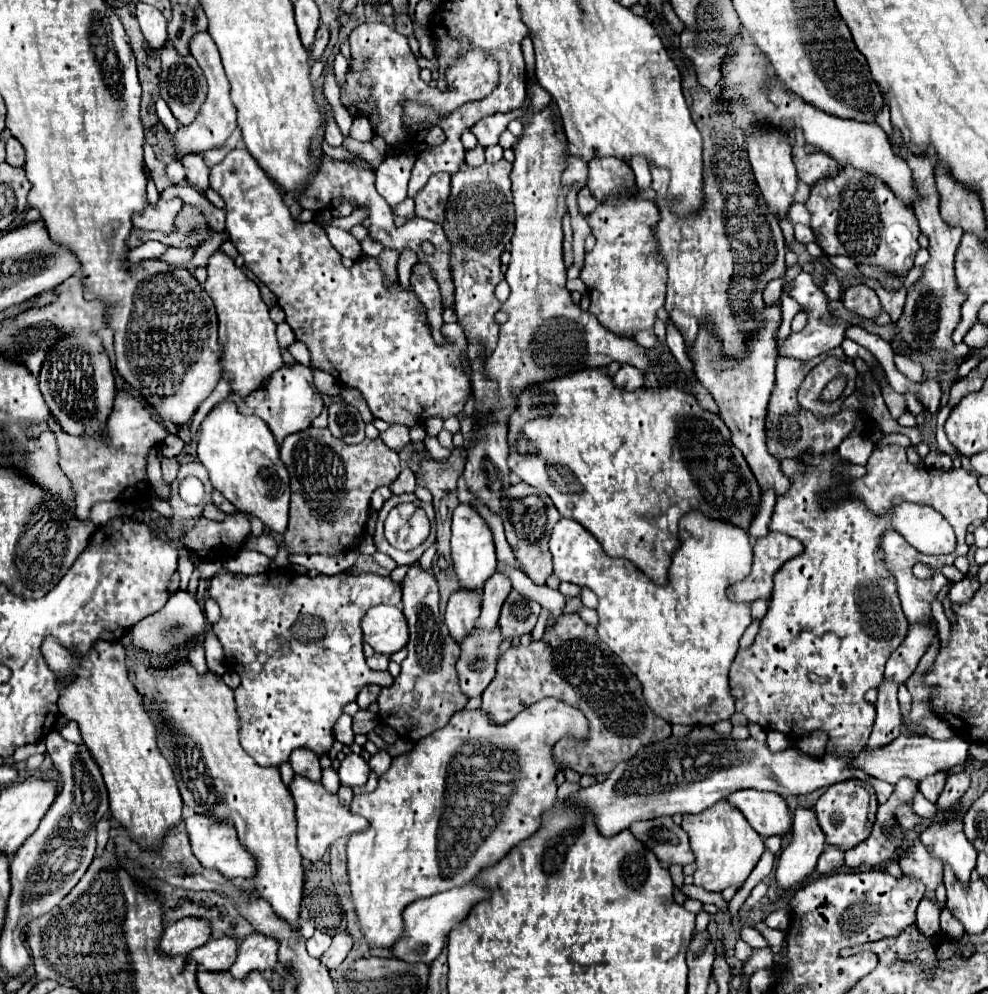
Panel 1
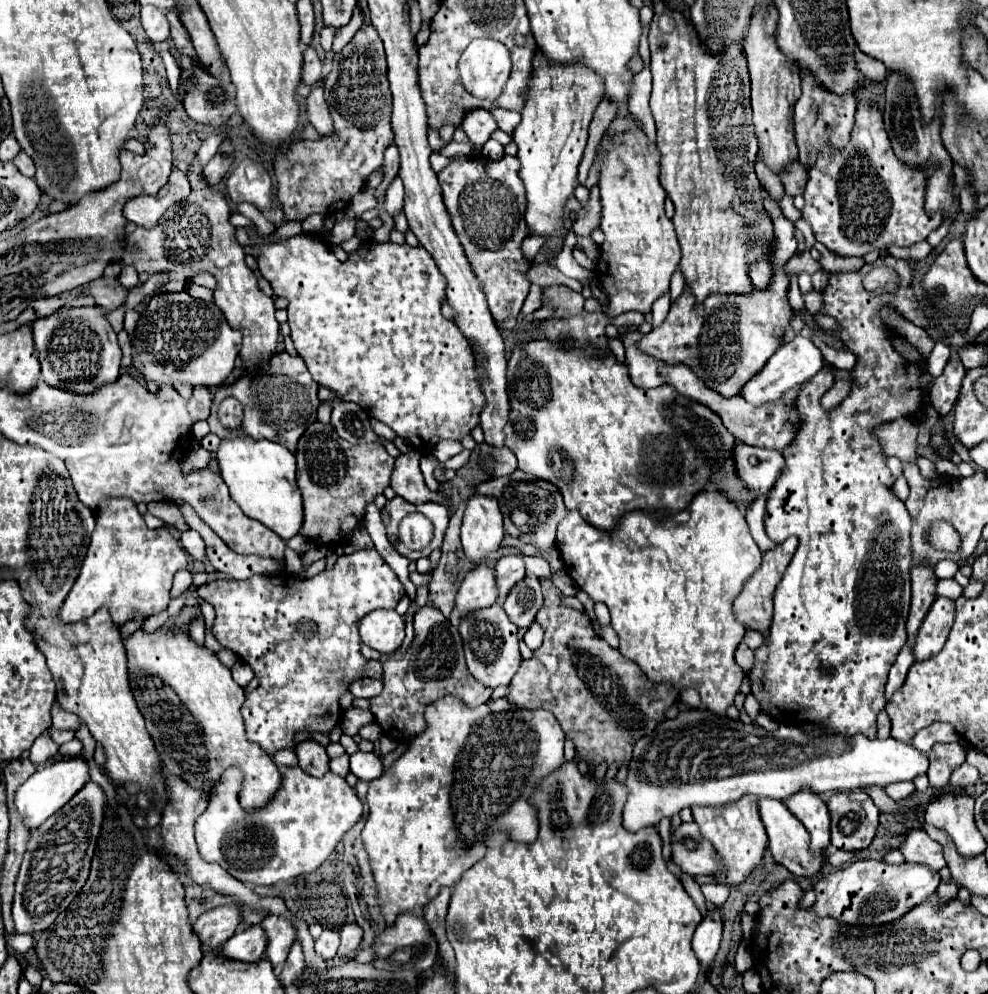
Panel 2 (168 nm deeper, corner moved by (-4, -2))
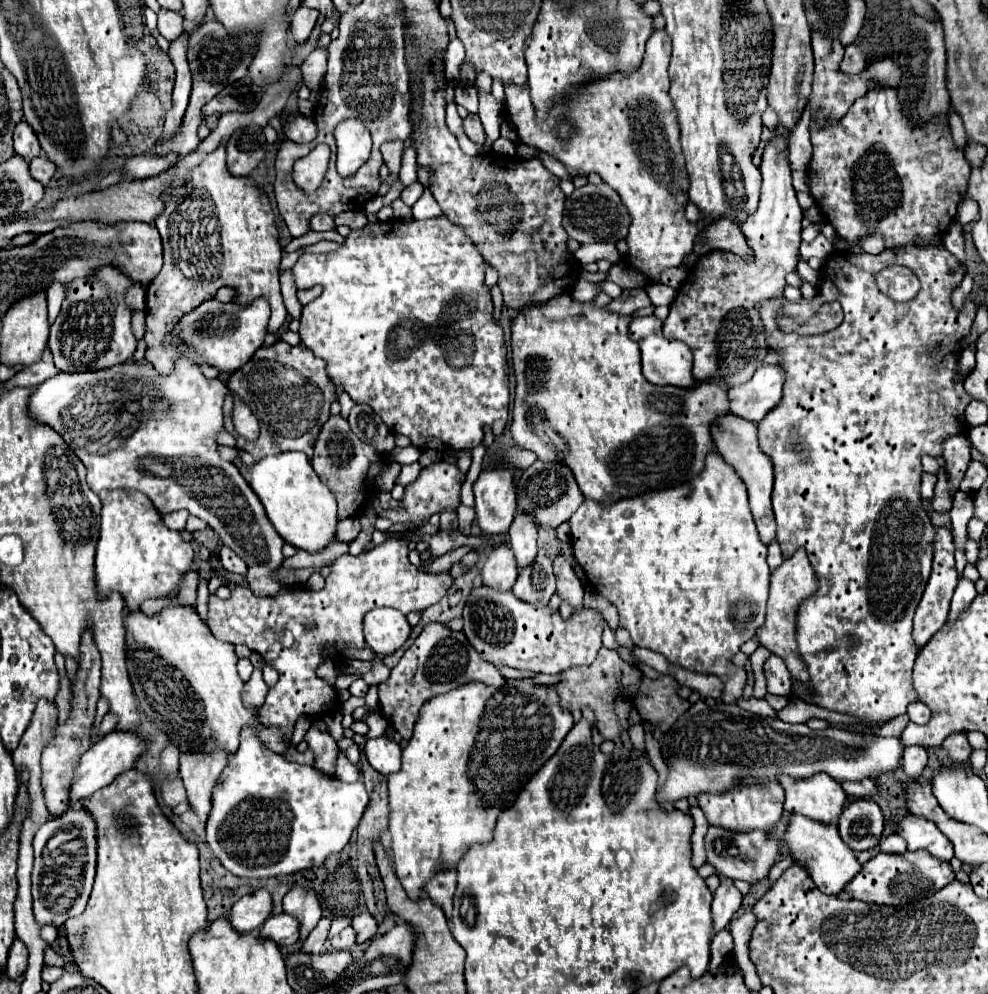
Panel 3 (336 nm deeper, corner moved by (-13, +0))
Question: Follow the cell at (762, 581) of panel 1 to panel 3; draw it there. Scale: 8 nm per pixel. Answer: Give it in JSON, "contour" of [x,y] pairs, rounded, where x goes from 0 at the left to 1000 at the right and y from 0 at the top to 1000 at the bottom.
{"contour":[[[810,551],[802,561],[794,563],[794,567],[785,575],[781,575],[775,628],[767,634],[769,648],[773,652],[777,652],[781,658],[794,662],[802,682],[806,686],[810,686],[812,690],[820,690],[820,678],[814,670],[814,664],[810,662],[808,652],[806,652],[806,618],[808,618],[808,612],[810,612],[810,606],[814,606],[814,602],[820,602],[822,598],[826,598],[826,590],[828,590],[826,577],[824,577],[824,573],[818,565],[816,555]]]}

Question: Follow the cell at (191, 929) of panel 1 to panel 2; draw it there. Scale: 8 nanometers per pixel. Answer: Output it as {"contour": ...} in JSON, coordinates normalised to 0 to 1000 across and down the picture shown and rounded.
{"contour":[[[240,911],[216,913],[195,928],[195,940],[212,954],[222,954],[234,944],[244,928],[244,915]]]}

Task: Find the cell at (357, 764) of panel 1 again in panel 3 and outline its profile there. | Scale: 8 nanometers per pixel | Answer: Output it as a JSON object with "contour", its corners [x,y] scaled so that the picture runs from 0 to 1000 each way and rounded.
{"contour":[[[385,740],[385,742],[374,742],[370,746],[370,763],[372,767],[385,777],[385,779],[397,779],[405,775],[405,751],[401,744],[393,742],[393,740]]]}

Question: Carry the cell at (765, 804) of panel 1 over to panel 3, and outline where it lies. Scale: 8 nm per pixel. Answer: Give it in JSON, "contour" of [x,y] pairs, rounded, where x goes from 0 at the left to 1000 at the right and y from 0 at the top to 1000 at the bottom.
{"contour":[[[804,819],[800,823],[800,831],[796,835],[794,847],[800,855],[800,859],[806,863],[806,867],[812,869],[820,877],[822,885],[834,899],[850,899],[854,895],[854,891],[858,887],[862,887],[862,883],[866,881],[866,877],[872,871],[868,867],[866,859],[852,847],[846,831],[832,831],[832,827],[820,825],[816,821]]]}

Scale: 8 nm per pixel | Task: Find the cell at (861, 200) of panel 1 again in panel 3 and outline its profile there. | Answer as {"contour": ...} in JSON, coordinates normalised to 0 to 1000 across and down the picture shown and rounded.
{"contour":[[[883,87],[879,97],[868,99],[862,105],[862,111],[858,111],[846,127],[830,127],[830,131],[820,133],[824,147],[818,165],[820,195],[824,197],[834,221],[844,227],[850,239],[866,243],[874,235],[891,233],[897,249],[907,249],[925,243],[927,237],[953,237],[966,223],[970,203],[980,189],[982,165],[978,163],[976,153],[966,147],[960,125],[951,127],[951,123],[939,123],[939,127],[929,127],[929,131],[919,127],[919,119],[915,119],[911,101],[907,99],[907,89]]]}

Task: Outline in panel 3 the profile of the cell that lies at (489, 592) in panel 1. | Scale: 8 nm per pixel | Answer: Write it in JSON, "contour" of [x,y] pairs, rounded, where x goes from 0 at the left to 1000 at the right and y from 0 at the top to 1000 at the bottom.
{"contour":[[[522,517],[516,533],[516,551],[522,557],[524,563],[524,571],[530,571],[534,567],[540,565],[543,561],[543,553],[545,553],[545,529],[543,525],[538,525],[538,521],[534,521],[534,517]]]}

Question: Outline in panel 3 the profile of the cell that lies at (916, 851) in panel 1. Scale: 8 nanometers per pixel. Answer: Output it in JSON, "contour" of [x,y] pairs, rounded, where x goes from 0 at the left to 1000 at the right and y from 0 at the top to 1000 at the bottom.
{"contour":[[[917,819],[909,831],[907,837],[917,845],[919,855],[939,855],[943,861],[962,867],[966,861],[964,847],[949,835],[945,827],[939,827],[939,823],[931,823],[925,819]]]}

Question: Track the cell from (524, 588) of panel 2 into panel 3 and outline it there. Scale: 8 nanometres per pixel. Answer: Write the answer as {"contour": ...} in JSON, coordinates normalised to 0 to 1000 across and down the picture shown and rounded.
{"contour":[[[547,551],[543,565],[526,573],[520,588],[520,598],[536,608],[555,608],[557,600],[563,596],[563,581],[559,577],[559,557],[553,551]]]}

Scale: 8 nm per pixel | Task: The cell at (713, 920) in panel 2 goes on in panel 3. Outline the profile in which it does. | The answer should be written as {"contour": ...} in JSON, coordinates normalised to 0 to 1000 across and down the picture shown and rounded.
{"contour":[[[733,883],[727,891],[727,895],[723,897],[723,907],[721,907],[721,924],[723,924],[723,938],[733,936],[743,918],[749,913],[751,909],[751,899],[747,897],[747,893],[743,891],[741,885]]]}

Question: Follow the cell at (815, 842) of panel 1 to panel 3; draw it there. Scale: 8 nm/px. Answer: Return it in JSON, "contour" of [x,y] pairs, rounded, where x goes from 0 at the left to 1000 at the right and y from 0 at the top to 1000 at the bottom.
{"contour":[[[824,779],[810,787],[794,781],[789,783],[789,789],[796,795],[794,815],[798,819],[812,819],[834,829],[848,827],[856,799],[844,783],[838,783],[838,779]]]}

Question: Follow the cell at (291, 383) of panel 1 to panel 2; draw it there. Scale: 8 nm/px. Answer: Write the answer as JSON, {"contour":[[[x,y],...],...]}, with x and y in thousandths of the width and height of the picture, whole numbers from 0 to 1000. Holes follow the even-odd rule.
{"contour":[[[284,354],[284,356],[276,358],[272,364],[264,364],[258,372],[250,372],[238,386],[234,386],[230,390],[222,390],[218,394],[214,416],[212,416],[210,425],[212,425],[214,435],[220,437],[222,441],[232,439],[234,431],[228,431],[222,425],[220,412],[228,400],[236,398],[246,408],[246,427],[236,433],[250,435],[252,439],[256,439],[260,443],[262,441],[276,443],[280,447],[286,447],[295,455],[299,455],[301,443],[305,441],[305,437],[311,433],[313,427],[317,427],[321,423],[321,408],[325,406],[321,400],[321,392],[323,392],[323,386],[317,384],[307,360]],[[278,360],[280,360],[280,376],[278,376]]]}

